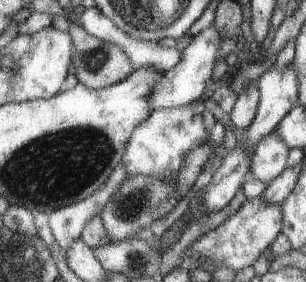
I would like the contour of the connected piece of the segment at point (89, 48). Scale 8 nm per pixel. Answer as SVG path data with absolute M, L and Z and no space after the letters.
M72 17L68 21L69 31L73 35L75 45L73 62L76 68L76 77L80 82L86 84L89 88L103 88L121 82L133 73L135 70L134 63L132 63L130 55L127 55L122 47L90 35L84 27L75 24Z

